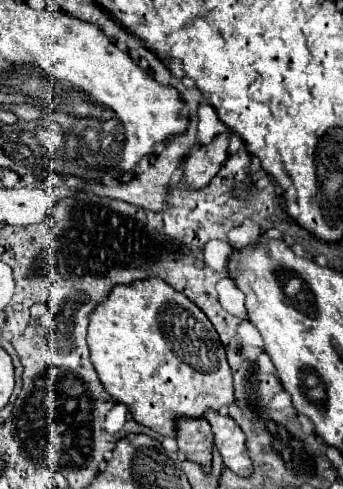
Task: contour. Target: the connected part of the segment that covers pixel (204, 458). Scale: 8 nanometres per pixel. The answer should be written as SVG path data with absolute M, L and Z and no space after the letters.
M178 420L178 448L186 456L186 460L196 462L202 466L204 472L210 472L212 468L212 450L214 450L214 434L210 430L210 424L200 420Z

